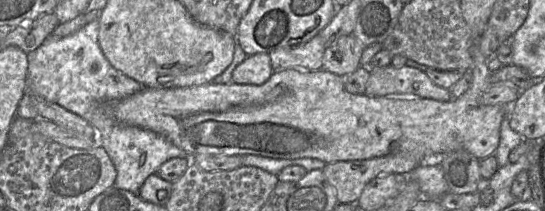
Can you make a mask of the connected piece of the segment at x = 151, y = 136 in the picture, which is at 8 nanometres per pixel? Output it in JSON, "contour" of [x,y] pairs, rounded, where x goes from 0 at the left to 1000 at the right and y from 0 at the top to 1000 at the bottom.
{"contour":[[[174,90],[127,171],[101,180],[94,161],[66,237],[50,256],[50,431],[161,573],[180,626],[182,687],[193,706],[215,810],[207,886],[253,919],[268,844],[286,820],[301,768],[323,744],[349,744],[301,645],[224,588],[206,550],[209,483],[264,412],[202,303],[183,227],[180,156],[182,100]]]}

